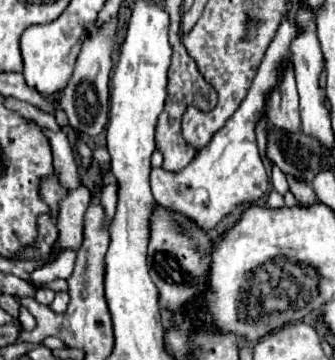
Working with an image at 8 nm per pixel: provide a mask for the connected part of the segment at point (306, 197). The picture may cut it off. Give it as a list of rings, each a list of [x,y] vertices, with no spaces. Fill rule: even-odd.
[[[289,175],[287,179],[291,179],[291,181],[289,181],[291,193],[297,197],[297,203],[299,203],[301,207],[309,207],[309,205],[313,205],[313,203],[317,201],[317,199],[315,199],[315,193],[313,193],[313,187],[311,187],[307,181],[301,181],[301,179],[293,177],[293,175]]]

